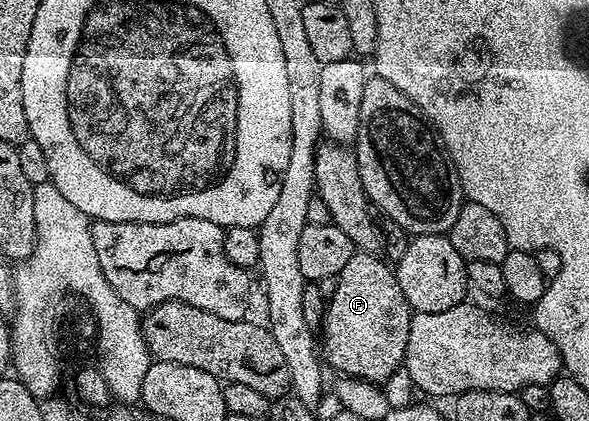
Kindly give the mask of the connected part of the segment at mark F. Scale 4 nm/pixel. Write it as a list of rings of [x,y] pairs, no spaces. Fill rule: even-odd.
[[[357,251],[343,265],[337,279],[335,295],[325,304],[325,319],[319,328],[324,362],[341,371],[337,373],[342,376],[366,379],[369,385],[385,385],[381,383],[402,370],[411,318],[410,305],[403,297],[403,289],[399,289],[397,272],[380,254]]]

